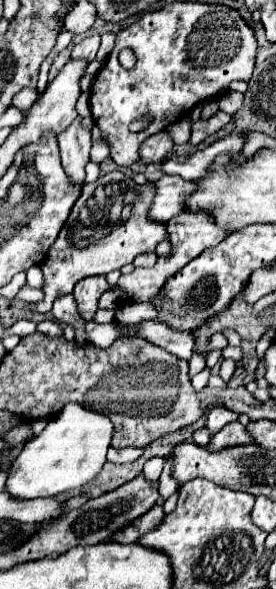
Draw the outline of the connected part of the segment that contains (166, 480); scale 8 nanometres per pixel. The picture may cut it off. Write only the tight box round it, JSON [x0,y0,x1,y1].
[157,452,179,500]

